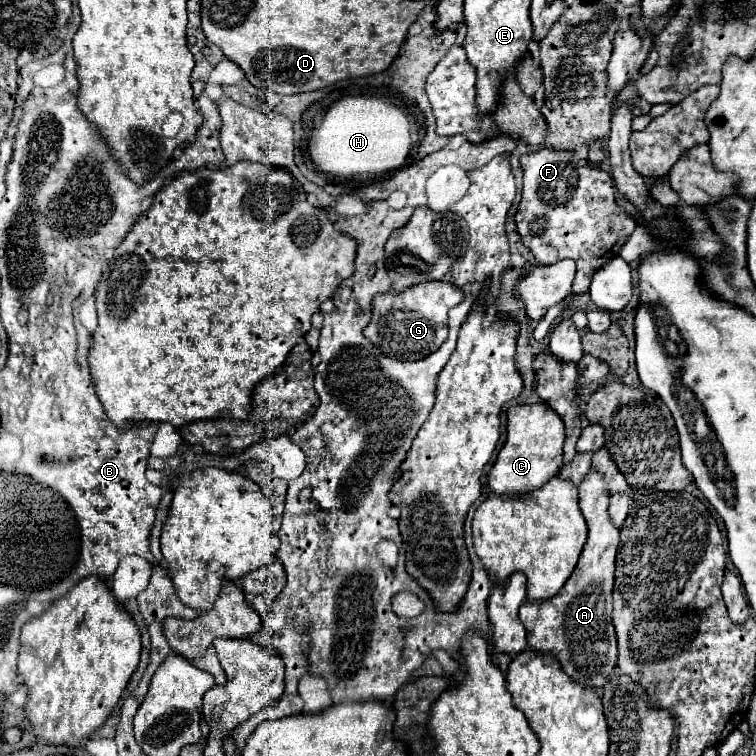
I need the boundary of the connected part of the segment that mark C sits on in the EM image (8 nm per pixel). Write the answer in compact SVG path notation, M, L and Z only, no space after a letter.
M532 402L532 404L510 406L506 442L488 478L490 490L498 496L518 496L544 486L552 476L558 474L562 466L564 438L566 438L564 422L548 404Z

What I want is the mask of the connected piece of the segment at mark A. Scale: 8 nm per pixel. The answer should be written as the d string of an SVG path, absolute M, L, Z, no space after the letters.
M590 470L580 484L580 510L590 534L572 576L556 596L548 600L524 600L520 606L520 620L528 632L528 646L536 652L552 652L570 678L590 688L602 688L604 682L608 682L618 656L612 624L612 588L620 528L612 524L608 506L610 490L602 474Z

